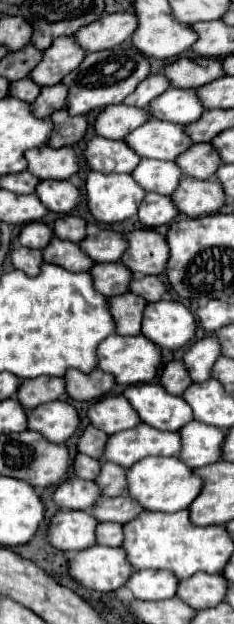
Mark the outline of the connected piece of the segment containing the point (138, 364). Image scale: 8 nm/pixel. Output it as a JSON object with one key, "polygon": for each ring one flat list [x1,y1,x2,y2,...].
{"polygon":[[110,334,96,348,98,368,112,374,116,384,152,382,160,366,160,352,148,338]]}

